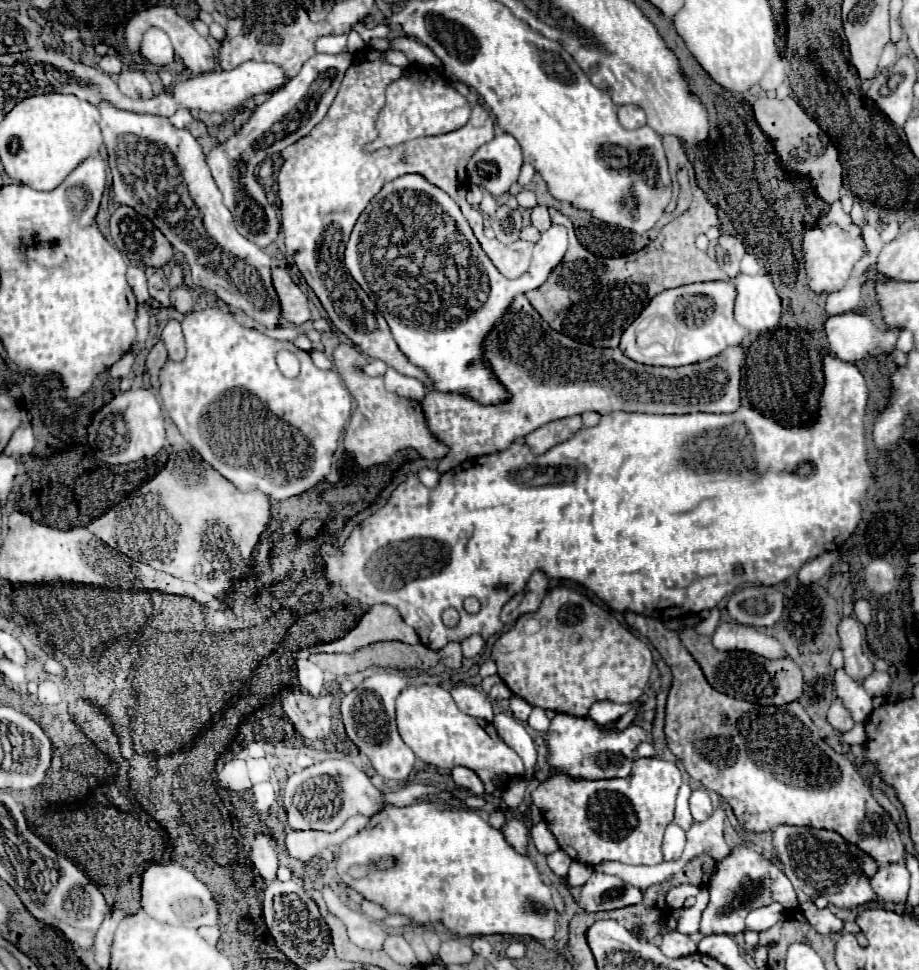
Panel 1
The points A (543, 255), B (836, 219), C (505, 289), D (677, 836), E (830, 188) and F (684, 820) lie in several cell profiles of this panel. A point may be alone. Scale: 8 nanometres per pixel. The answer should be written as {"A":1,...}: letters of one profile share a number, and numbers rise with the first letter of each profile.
{"A":1,"B":2,"C":1,"D":3,"E":4,"F":5}

